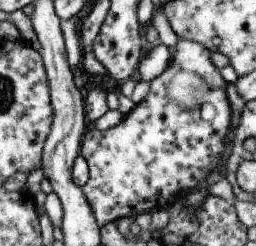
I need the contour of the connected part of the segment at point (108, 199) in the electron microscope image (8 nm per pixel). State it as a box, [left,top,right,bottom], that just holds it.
[78,40,231,228]

